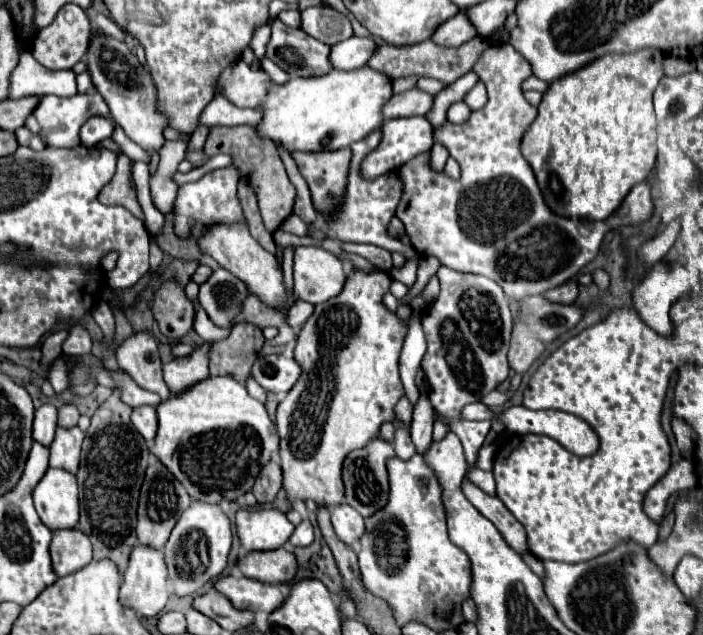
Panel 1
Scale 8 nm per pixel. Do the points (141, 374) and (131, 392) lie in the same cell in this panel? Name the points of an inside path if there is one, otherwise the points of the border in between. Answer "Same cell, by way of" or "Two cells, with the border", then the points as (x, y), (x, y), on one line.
Two cells, with the border (121, 370), (129, 374), (130, 378), (140, 388), (143, 388), (143, 391), (158, 394), (161, 401)

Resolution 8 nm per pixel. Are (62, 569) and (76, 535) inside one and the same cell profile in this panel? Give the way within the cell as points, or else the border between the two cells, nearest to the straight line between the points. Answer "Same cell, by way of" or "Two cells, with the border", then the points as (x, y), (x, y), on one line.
Same cell, by way of (65, 551)

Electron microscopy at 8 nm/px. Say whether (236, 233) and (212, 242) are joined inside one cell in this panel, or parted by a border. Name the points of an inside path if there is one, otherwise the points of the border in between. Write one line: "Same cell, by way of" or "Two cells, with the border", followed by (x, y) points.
Same cell, by way of (213, 240)

